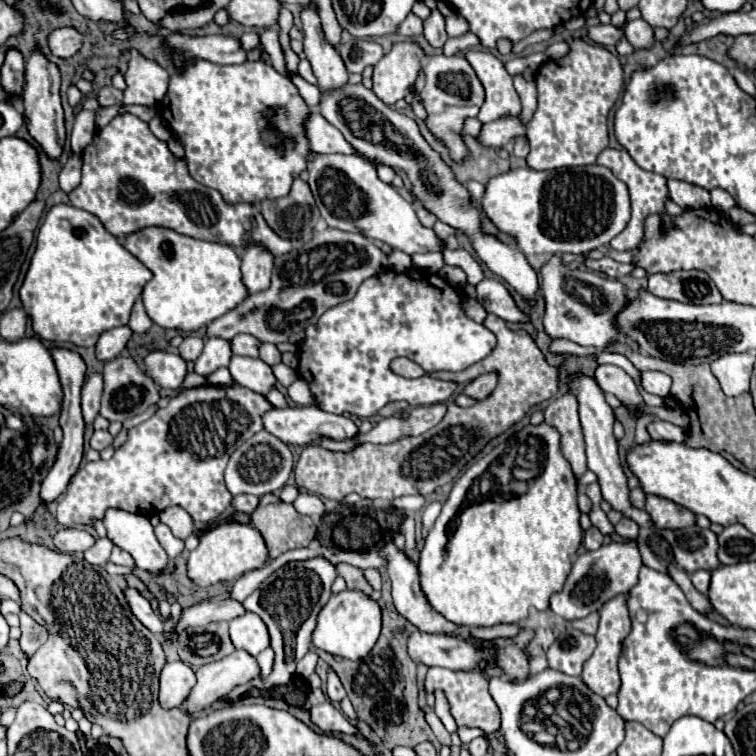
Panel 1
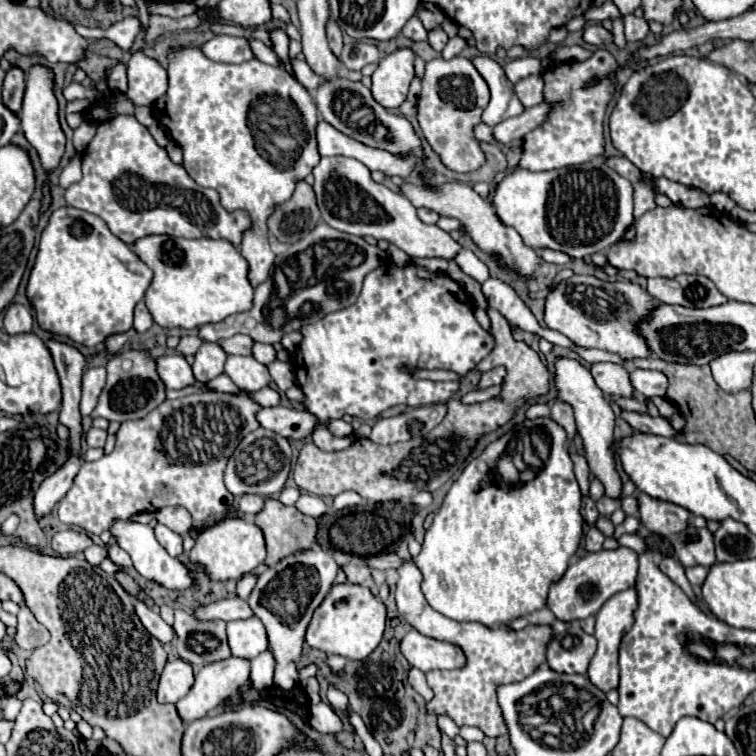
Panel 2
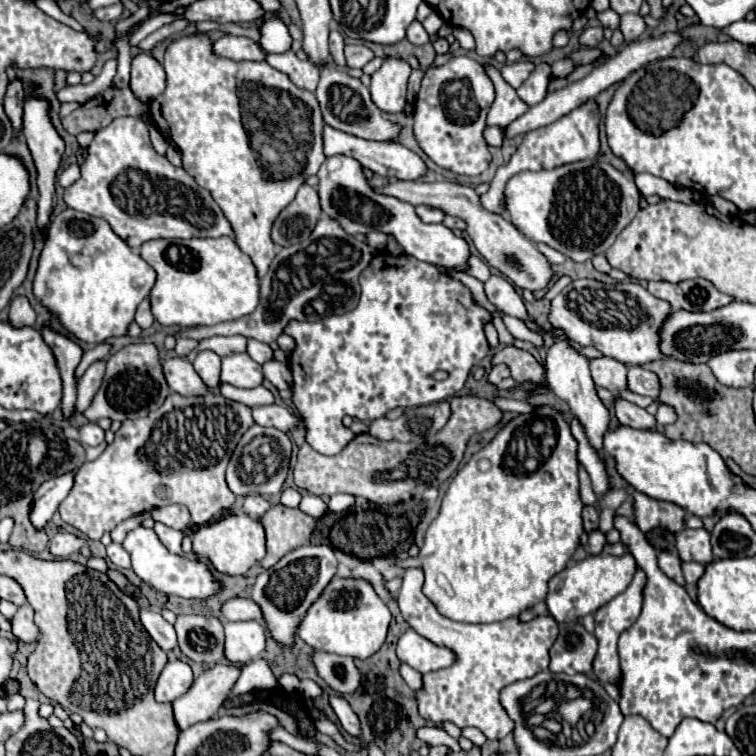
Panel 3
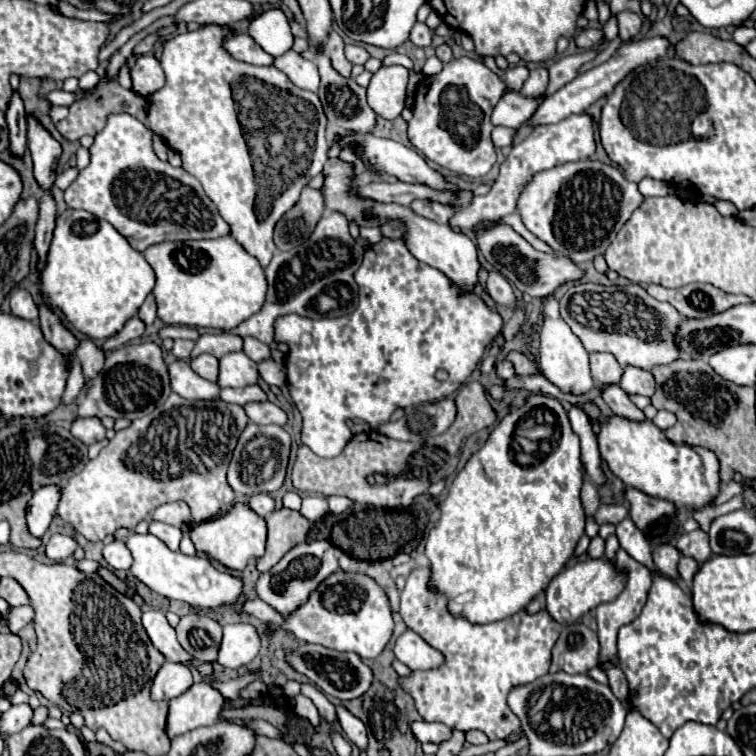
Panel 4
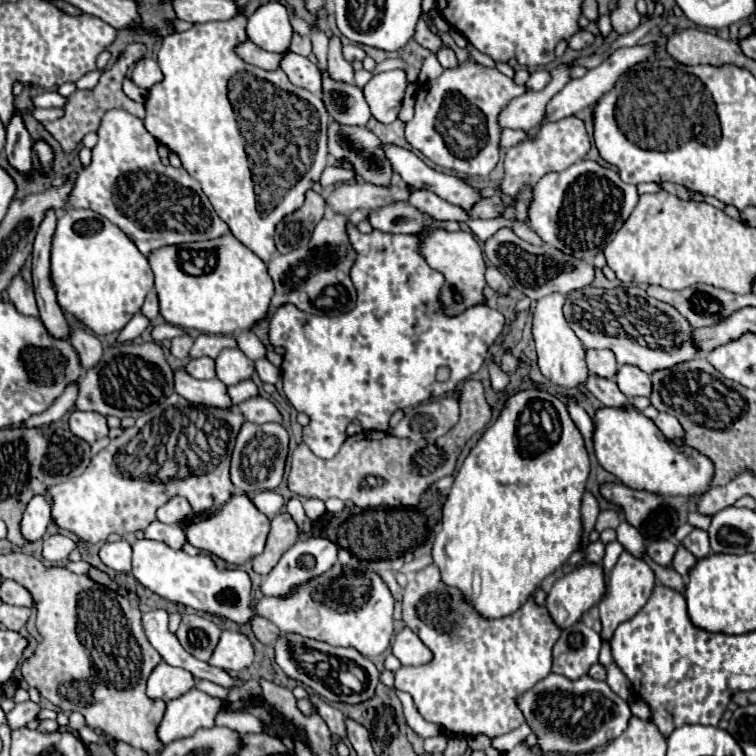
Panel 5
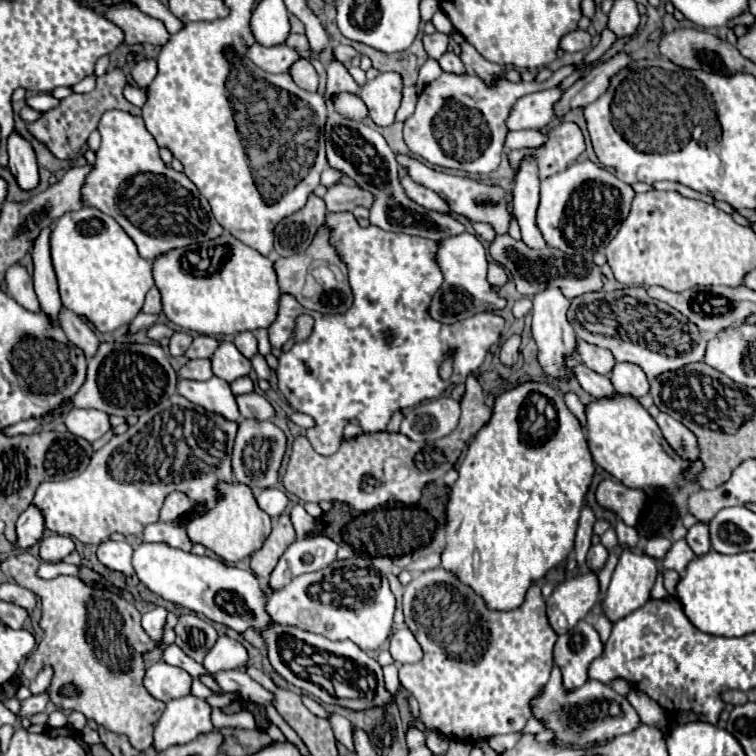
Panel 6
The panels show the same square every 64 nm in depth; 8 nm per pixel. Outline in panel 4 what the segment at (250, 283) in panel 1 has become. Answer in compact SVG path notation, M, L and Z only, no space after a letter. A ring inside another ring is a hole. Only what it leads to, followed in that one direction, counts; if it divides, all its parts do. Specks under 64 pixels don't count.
M208 24L196 32L174 36L164 44L160 64L166 74L166 84L148 98L148 126L180 152L182 168L198 178L208 198L218 206L220 216L230 224L232 236L266 268L276 252L272 242L274 224L296 204L300 190L308 186L310 178L322 172L328 160L331 143L326 132L327 118L318 96L296 88L284 72L274 66L254 66L228 56L222 48L226 32L230 30L224 26ZM236 80L260 80L260 84L272 84L272 88L280 88L280 92L292 92L292 96L312 112L312 160L308 160L308 172L296 176L288 188L280 188L280 192L272 196L272 204L268 204L264 216L256 212L256 196L260 196L260 188L256 188L256 164L252 164L252 152L248 152L248 144L244 144L244 128L240 128L240 116L236 116Z

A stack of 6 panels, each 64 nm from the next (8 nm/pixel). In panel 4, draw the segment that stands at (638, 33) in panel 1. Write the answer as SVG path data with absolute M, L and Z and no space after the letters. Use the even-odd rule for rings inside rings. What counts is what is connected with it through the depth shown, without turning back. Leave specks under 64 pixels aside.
M620 12L620 14L616 14L616 18L618 18L618 26L620 26L620 38L624 42L630 42L642 30L642 18L634 12Z

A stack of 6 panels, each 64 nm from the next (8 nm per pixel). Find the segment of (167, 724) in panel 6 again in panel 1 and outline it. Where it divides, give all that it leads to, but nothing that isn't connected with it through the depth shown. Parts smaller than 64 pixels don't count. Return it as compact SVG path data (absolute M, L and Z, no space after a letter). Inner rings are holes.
M234 650L230 656L218 660L216 664L204 664L196 670L196 686L192 688L184 710L192 716L194 712L214 704L220 696L236 686L250 682L260 676L260 666L252 654L246 650Z

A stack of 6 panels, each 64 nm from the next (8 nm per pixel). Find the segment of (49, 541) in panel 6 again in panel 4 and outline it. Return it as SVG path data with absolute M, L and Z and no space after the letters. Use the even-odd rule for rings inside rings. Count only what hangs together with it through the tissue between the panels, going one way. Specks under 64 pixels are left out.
M54 534L50 538L50 542L46 544L46 554L48 558L52 558L54 562L62 562L68 556L74 554L74 550L78 548L78 542L72 536L64 536L64 534Z

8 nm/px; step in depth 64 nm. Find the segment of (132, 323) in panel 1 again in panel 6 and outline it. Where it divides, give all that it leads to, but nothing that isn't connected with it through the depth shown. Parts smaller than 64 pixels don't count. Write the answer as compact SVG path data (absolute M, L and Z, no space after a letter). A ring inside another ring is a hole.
M152 288L152 290L146 294L146 302L144 302L142 312L148 312L148 314L160 314L160 312L162 312L162 302L160 302L160 292L158 292L158 288Z

